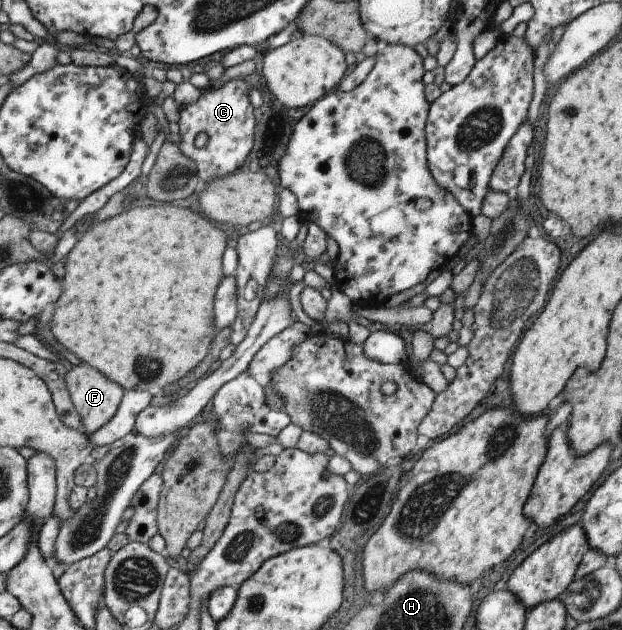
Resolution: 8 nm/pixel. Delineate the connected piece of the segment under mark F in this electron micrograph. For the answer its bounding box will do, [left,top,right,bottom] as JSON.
[63,362,125,435]

